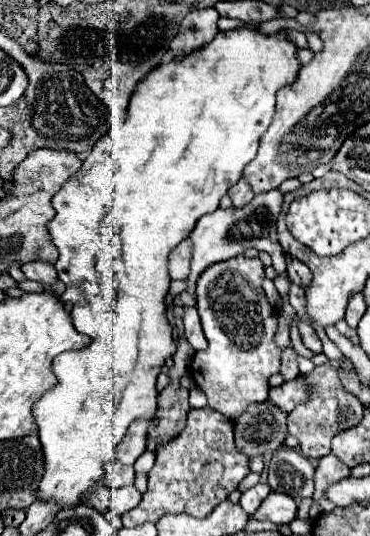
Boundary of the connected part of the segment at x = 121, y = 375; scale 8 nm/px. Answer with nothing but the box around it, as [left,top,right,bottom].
[32,27,300,509]

